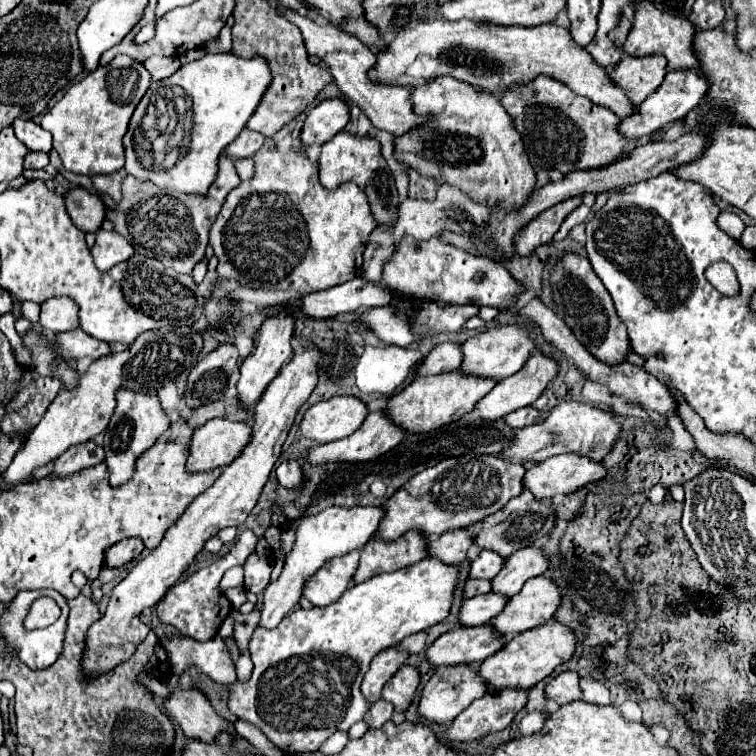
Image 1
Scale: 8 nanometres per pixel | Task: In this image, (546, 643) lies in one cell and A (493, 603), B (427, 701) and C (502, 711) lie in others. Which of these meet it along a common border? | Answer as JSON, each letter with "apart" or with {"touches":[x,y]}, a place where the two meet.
{"A":"apart","B":{"touches":[483,678]},"C":{"touches":[510,687]}}

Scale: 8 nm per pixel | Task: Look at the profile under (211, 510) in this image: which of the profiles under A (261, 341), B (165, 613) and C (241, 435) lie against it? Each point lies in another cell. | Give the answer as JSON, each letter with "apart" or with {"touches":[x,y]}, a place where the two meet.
{"A":{"touches":[270,381]},"B":{"touches":[166,592]},"C":{"touches":[242,450]}}

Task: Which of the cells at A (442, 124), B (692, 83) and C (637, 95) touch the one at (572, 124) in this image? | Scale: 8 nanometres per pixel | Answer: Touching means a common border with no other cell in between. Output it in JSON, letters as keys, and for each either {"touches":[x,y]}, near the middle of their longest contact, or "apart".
{"A":{"touches":[516,129]},"B":{"touches":[623,133]},"C":"apart"}

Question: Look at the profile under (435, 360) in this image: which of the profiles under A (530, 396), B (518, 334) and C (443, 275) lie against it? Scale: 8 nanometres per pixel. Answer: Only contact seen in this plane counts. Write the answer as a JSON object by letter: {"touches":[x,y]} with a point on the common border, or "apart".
{"A":"apart","B":{"touches":[462,355]},"C":"apart"}

